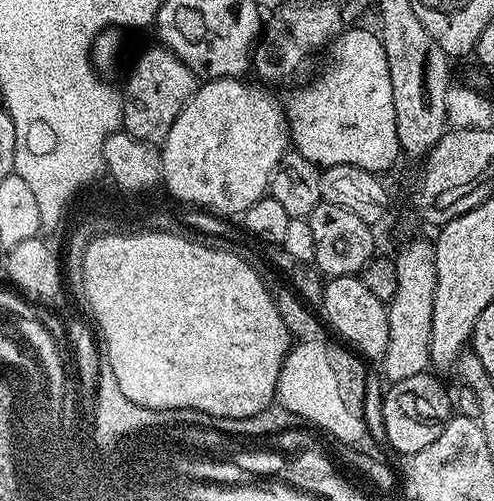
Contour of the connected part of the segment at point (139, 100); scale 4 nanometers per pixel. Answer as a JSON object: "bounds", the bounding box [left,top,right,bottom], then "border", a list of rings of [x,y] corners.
{"bounds":[122,45,198,144],"border":[[[163,45],[148,47],[132,63],[132,72],[122,86],[122,127],[138,141],[163,144],[170,125],[190,101],[198,86],[198,77],[173,51]]]}

